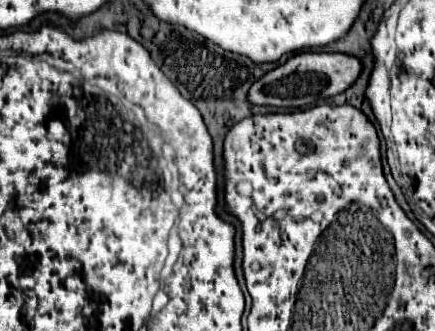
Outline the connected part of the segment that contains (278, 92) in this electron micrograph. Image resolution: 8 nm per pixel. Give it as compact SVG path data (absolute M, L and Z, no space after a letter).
M298 53L290 57L284 65L272 69L250 89L250 101L254 105L274 105L304 109L312 107L324 99L332 99L344 93L362 73L362 61L346 53Z

